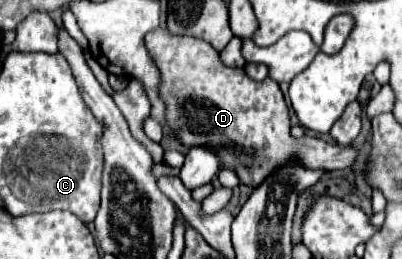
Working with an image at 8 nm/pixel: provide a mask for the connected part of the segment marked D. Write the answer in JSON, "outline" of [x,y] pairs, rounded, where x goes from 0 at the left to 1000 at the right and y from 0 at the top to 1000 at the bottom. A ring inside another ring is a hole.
{"outline":[[[408,100],[368,124],[358,139],[358,170],[373,224],[388,239],[388,263],[398,270],[398,378],[408,378],[418,486],[438,502],[438,541],[463,571],[517,564],[537,579],[547,649],[582,656],[597,710],[612,710],[622,726],[647,718],[647,703],[657,703],[657,687],[667,687],[667,672],[677,672],[687,641],[706,641],[716,610],[756,625],[756,641],[766,641],[771,656],[846,656],[876,641],[886,610],[881,571],[846,571],[841,556],[816,556],[796,533],[771,525],[726,533],[716,409],[706,394],[697,332],[677,301],[662,301],[652,317],[622,309],[602,263],[557,255],[542,232],[542,201],[517,162],[473,139],[428,139]]]}

